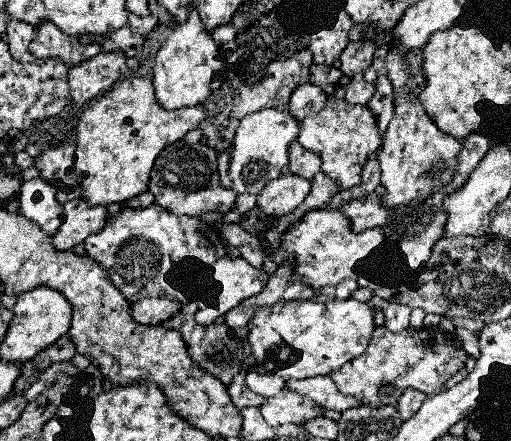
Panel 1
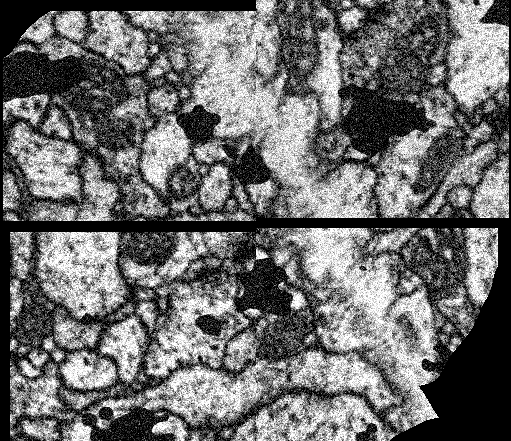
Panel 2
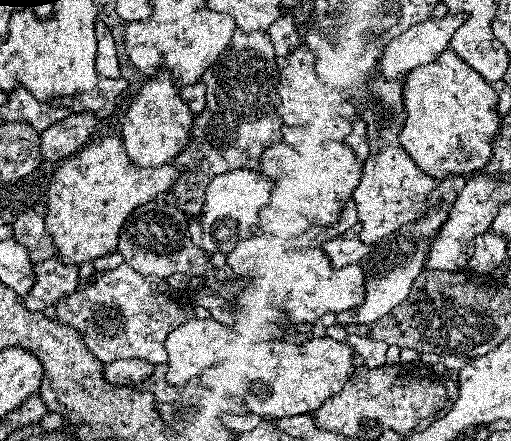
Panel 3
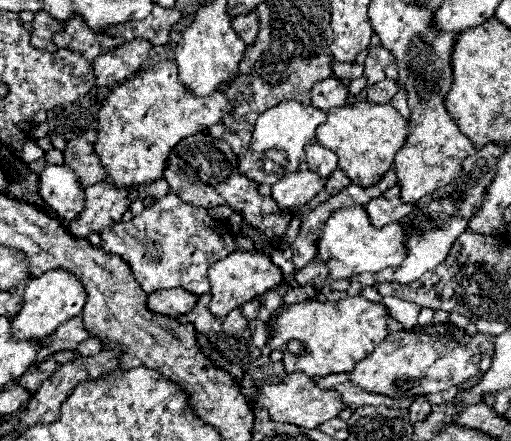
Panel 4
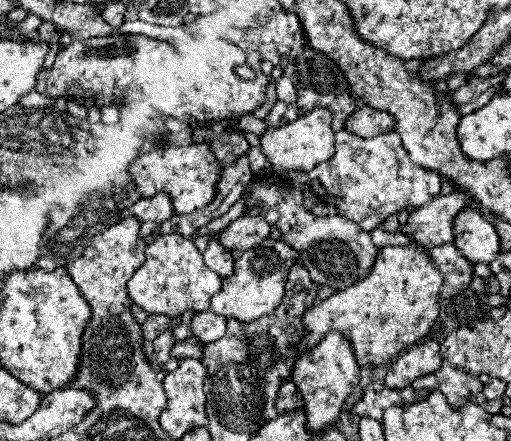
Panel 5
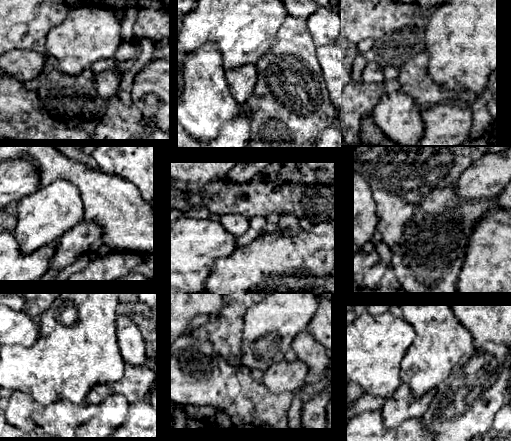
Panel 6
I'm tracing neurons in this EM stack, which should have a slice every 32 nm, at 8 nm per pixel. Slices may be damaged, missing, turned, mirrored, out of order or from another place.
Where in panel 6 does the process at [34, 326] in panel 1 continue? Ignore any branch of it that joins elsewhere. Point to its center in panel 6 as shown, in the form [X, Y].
[47, 214]

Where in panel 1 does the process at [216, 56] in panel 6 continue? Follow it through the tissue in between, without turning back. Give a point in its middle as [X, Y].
[190, 67]

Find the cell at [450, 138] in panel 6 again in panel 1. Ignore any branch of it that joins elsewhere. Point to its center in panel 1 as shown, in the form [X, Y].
[80, 220]

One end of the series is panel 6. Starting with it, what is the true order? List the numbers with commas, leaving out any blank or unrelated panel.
6, 2, 5, 4, 3, 1

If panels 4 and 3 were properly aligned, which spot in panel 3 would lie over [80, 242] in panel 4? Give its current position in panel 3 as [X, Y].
[36, 317]

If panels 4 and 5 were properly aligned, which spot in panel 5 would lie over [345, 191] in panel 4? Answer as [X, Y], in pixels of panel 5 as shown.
[195, 228]

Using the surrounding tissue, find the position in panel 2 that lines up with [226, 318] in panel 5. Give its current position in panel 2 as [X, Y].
[158, 122]

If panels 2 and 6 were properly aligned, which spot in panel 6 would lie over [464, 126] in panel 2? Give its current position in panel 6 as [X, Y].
[324, 284]

